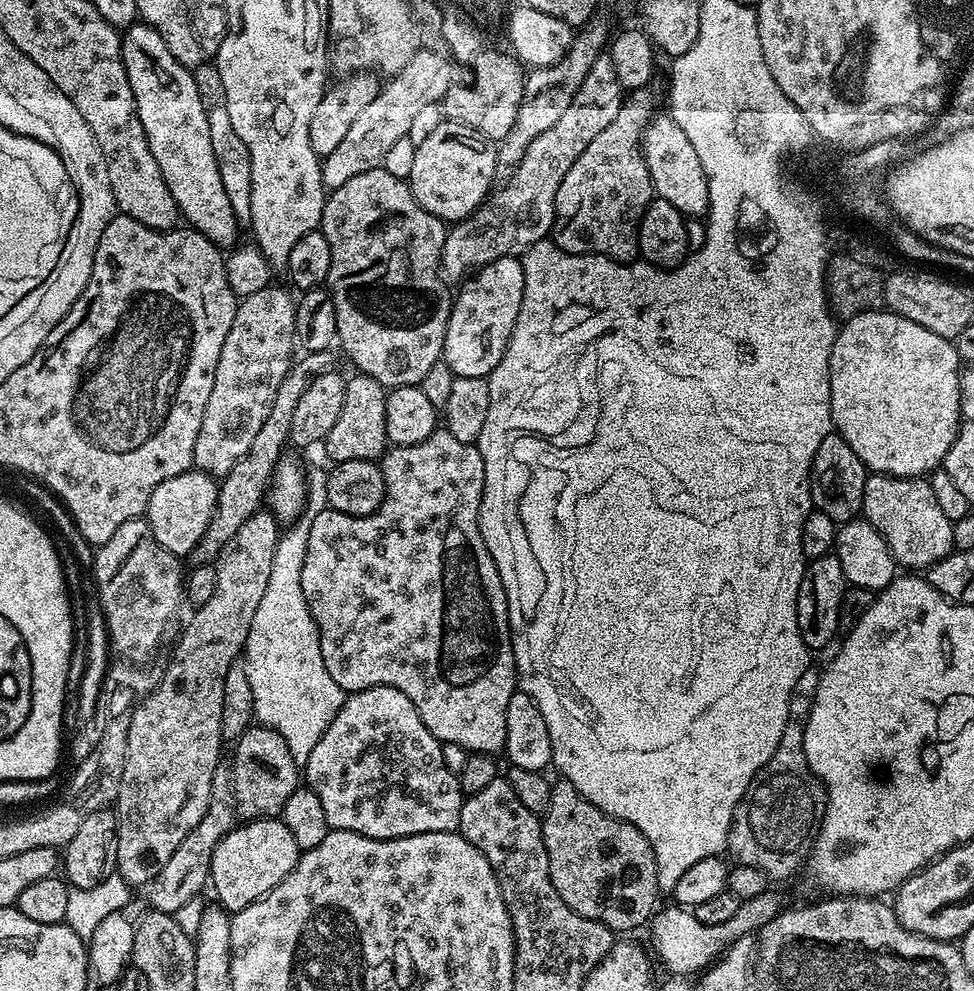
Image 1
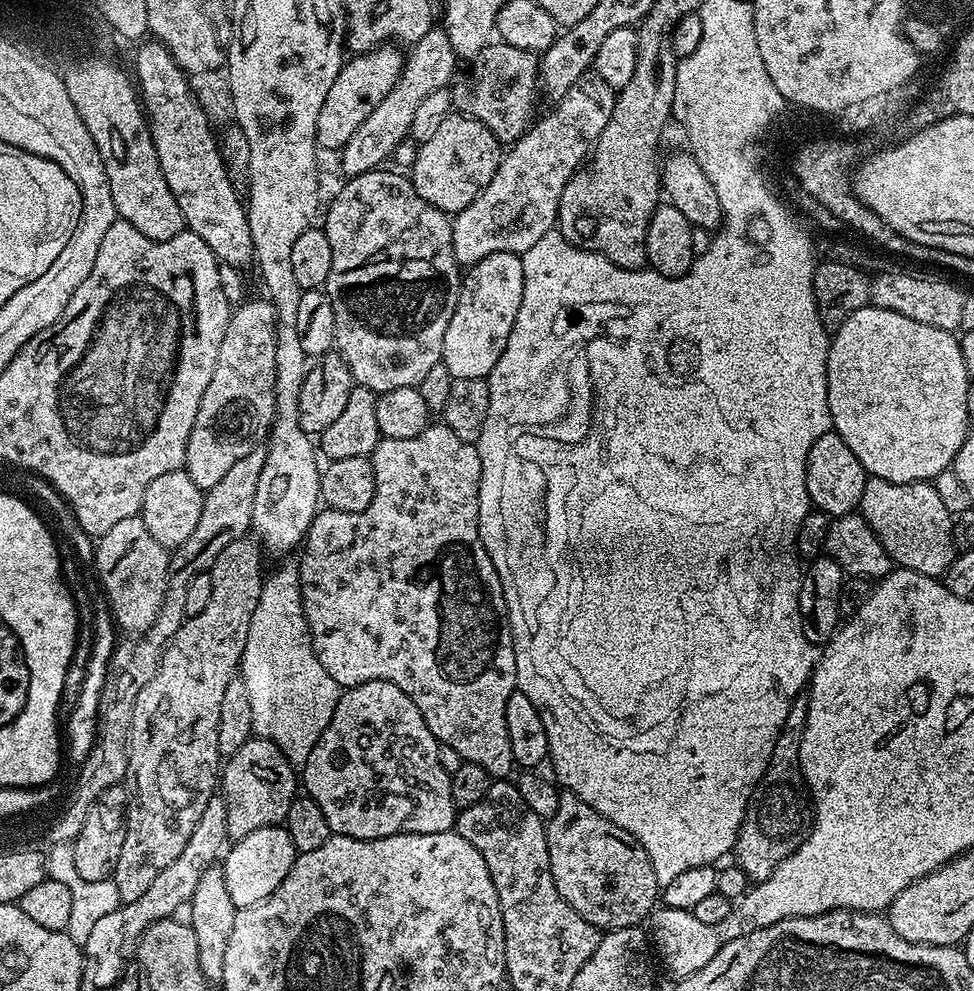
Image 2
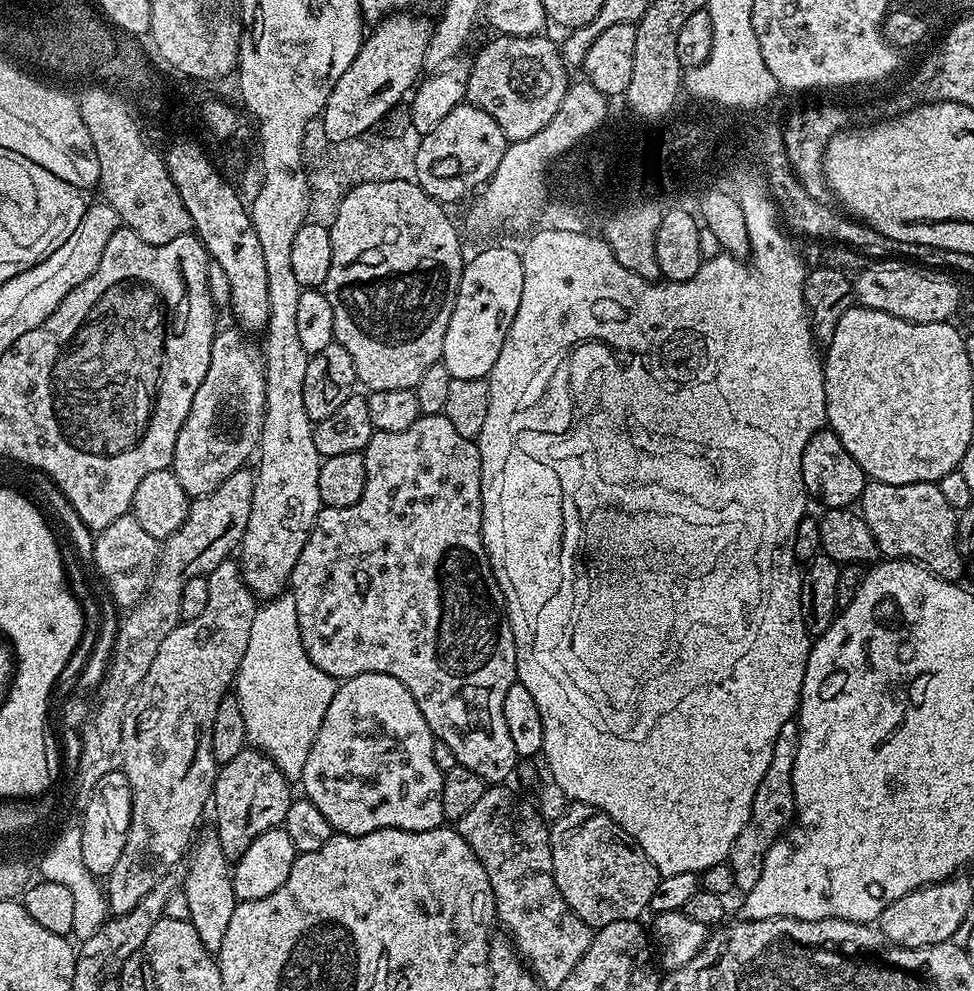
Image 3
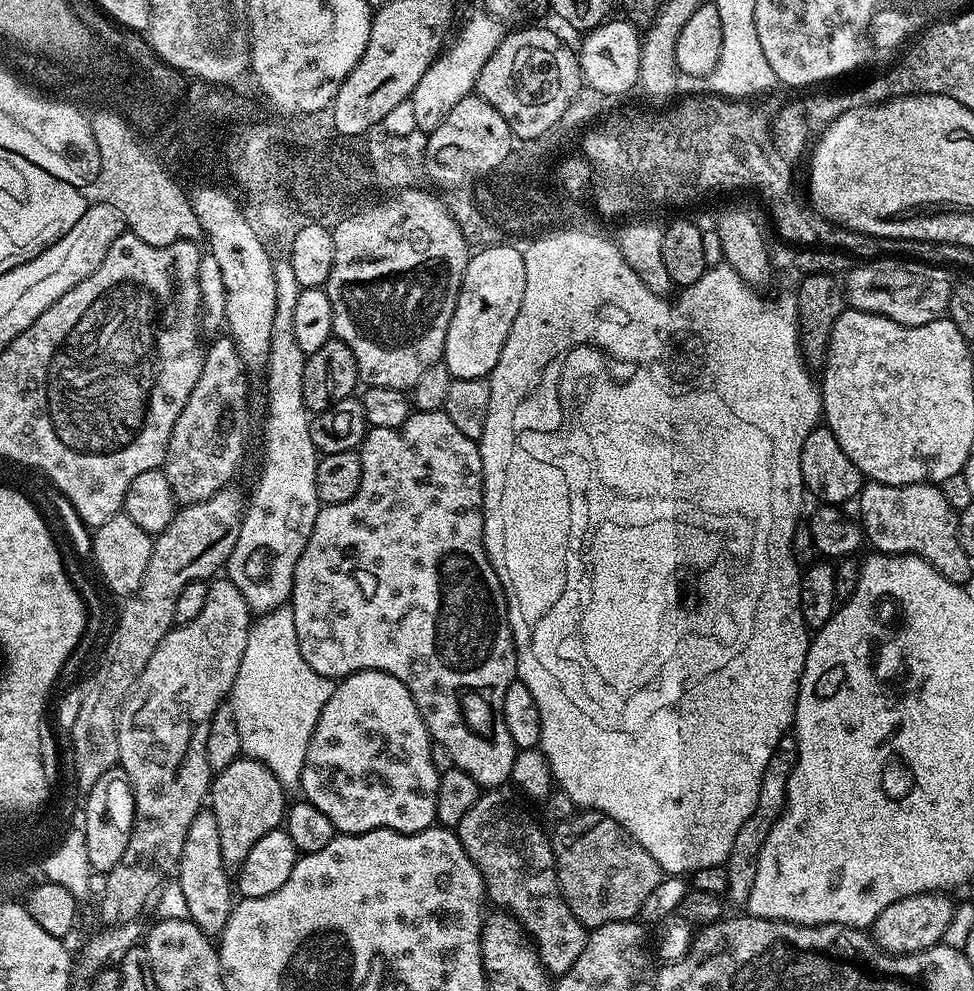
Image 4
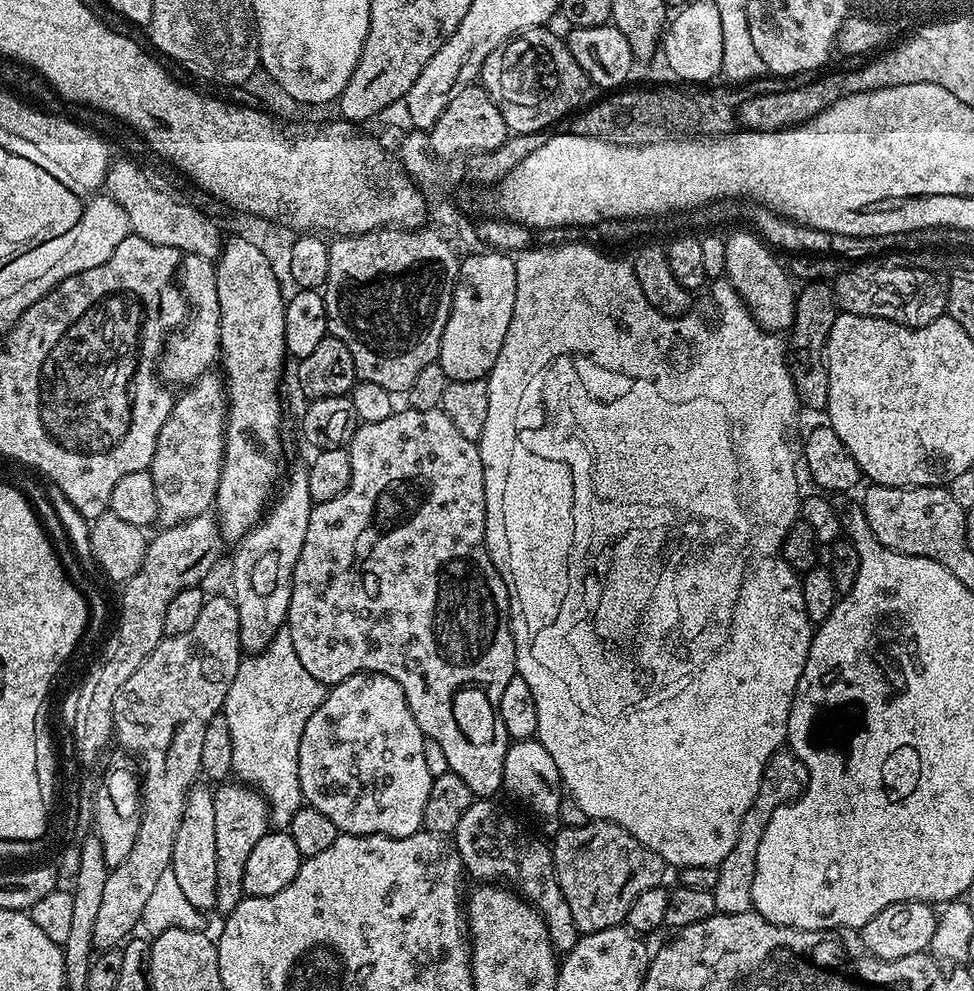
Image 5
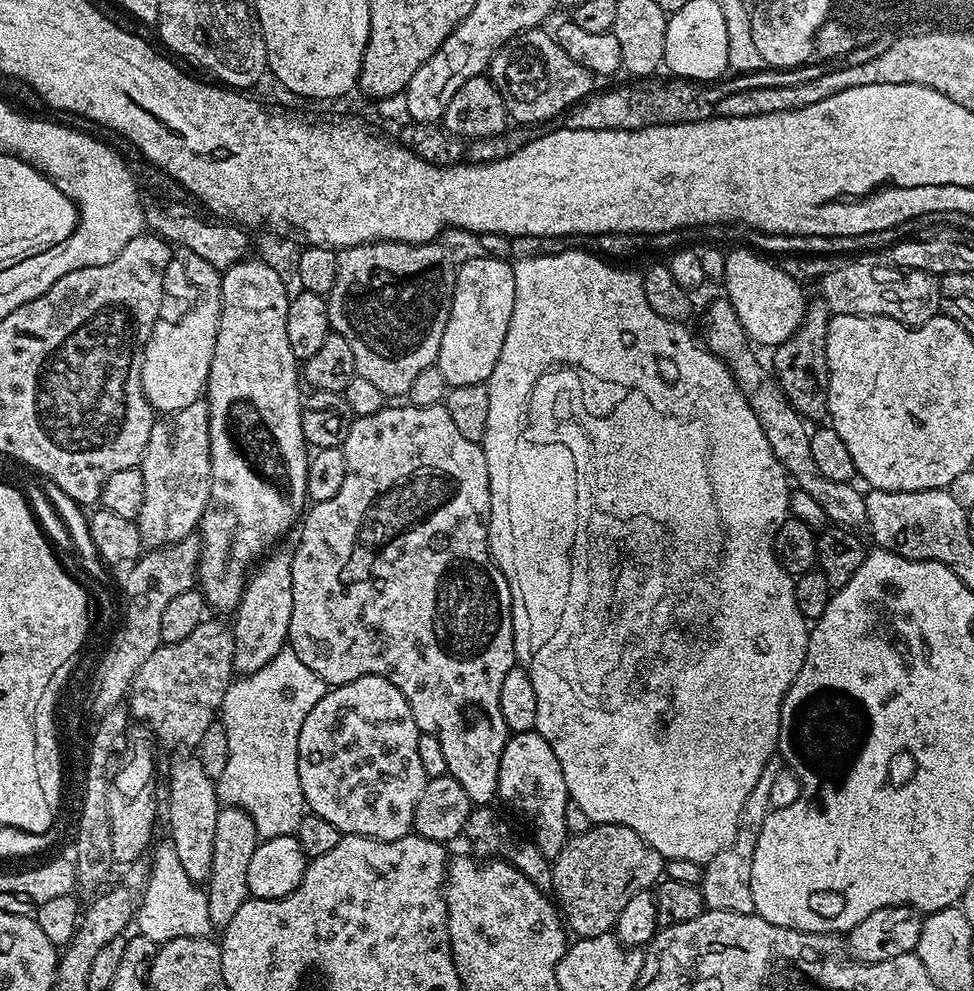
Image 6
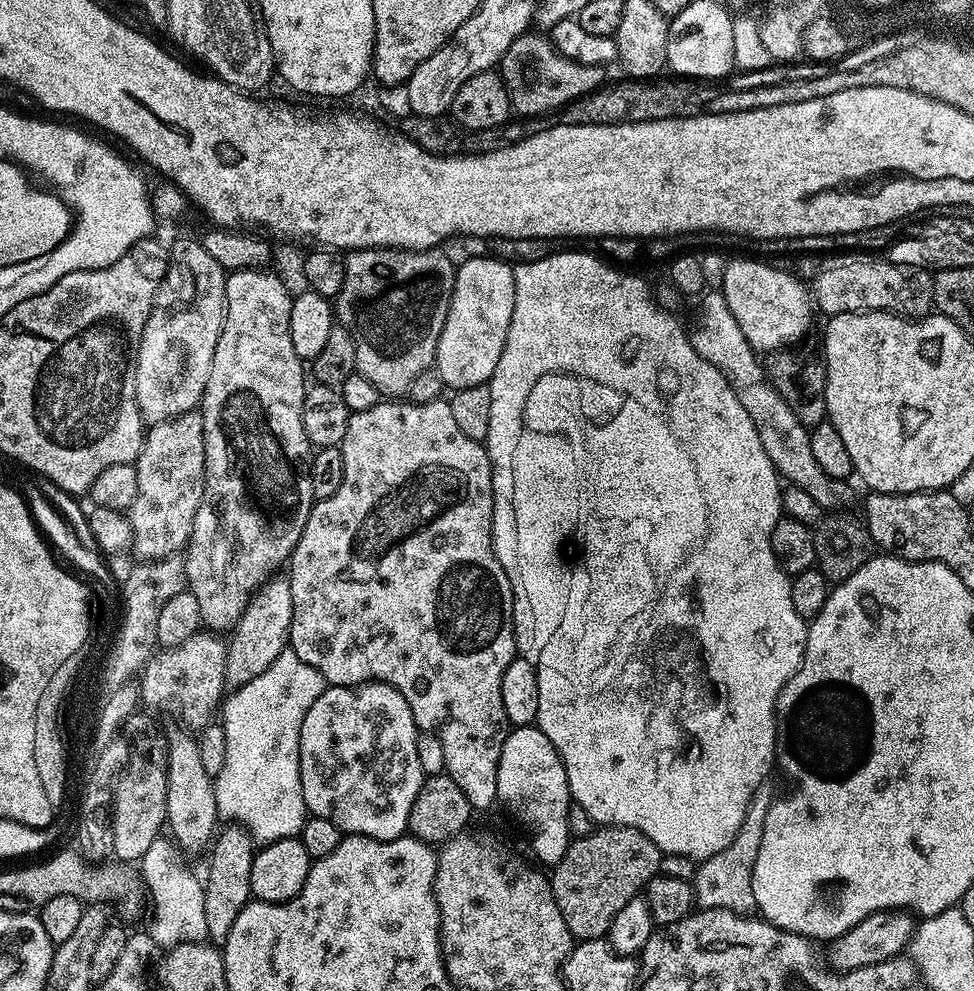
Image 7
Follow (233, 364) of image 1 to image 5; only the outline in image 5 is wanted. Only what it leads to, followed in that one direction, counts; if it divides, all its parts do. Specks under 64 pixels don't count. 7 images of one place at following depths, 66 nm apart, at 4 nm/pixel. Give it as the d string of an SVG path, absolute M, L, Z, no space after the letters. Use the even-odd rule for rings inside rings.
M216 370L203 372L199 380L181 392L184 393L175 397L166 426L162 426L150 469L154 494L158 494L160 511L158 520L164 526L181 524L195 516L203 516L215 505L224 461L224 427L228 421L228 393L223 375Z

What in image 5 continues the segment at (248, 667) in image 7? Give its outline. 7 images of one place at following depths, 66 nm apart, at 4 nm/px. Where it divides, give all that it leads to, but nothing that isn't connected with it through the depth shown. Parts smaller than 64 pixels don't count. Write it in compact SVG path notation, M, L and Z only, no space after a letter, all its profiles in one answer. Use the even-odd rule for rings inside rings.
M303 467L291 472L292 469L264 519L235 545L236 553L232 556L231 595L238 610L240 647L248 654L264 651L264 647L285 627L294 566L298 562L298 554L302 554L302 542L306 542L306 526L310 526L313 503L308 473Z

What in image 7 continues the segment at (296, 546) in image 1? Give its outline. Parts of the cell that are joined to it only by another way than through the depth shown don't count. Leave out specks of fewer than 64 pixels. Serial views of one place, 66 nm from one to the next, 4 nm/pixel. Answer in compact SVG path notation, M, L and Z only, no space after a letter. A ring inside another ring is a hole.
M285 650L258 678L250 678L223 701L226 766L214 778L216 811L247 832L257 845L291 840L304 828L300 731L306 710L318 702L325 687L326 681L314 666L306 666L298 654Z

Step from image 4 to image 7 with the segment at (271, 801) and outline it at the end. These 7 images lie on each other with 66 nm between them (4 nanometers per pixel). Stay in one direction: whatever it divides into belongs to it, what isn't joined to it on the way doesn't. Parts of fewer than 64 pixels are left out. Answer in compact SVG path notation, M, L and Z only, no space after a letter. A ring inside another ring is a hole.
M224 827L219 829L218 835L211 841L212 857L208 860L208 880L206 876L203 881L206 930L208 940L216 946L222 946L226 942L226 938L230 934L230 926L234 926L234 918L238 918L238 914L242 914L242 910L253 899L250 886L250 866L254 855L254 842L240 827Z

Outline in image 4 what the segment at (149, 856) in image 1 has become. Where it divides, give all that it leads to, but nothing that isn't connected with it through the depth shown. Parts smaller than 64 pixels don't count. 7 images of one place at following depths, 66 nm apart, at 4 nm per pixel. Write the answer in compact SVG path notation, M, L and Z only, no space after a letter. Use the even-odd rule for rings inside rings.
M213 579L208 584L206 606L202 606L202 614L198 614L198 618L194 618L194 622L175 625L164 635L162 642L158 642L154 654L150 654L150 662L146 662L142 674L136 679L136 685L125 696L124 703L120 706L120 713L116 716L118 754L120 755L118 764L119 767L124 769L124 774L128 777L128 783L132 785L132 793L134 794L134 822L132 823L130 842L126 842L126 850L122 854L122 858L118 858L118 866L114 866L103 877L104 893L100 896L100 916L105 920L103 923L108 926L130 924L141 919L139 917L140 911L147 904L149 907L150 901L157 895L158 889L165 883L166 878L171 877L175 873L176 865L180 863L182 842L186 842L186 830L190 830L190 822L194 822L194 818L205 807L206 801L210 796L210 785L214 773L211 766L206 762L206 734L210 734L210 722L214 718L214 714L219 710L220 705L229 699L232 687L234 686L234 678L238 674L238 666L242 662L242 654L246 650L248 629L250 627L250 619L248 620L250 609L246 598L242 598L238 586L234 586L230 579L220 579Z

